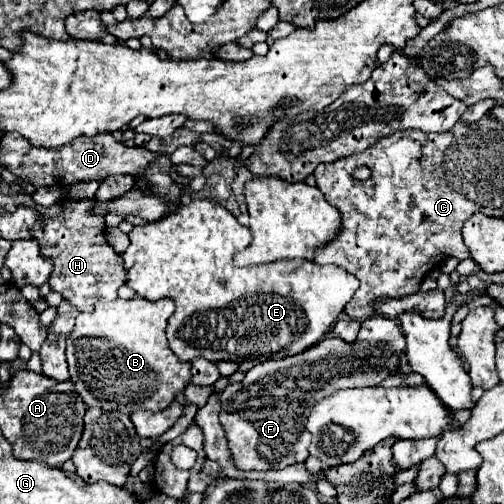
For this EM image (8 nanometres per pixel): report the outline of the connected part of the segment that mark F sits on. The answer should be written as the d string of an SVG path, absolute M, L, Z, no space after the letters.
M371 316L361 324L359 338L353 344L347 344L341 338L325 336L319 344L315 344L313 348L297 356L259 362L257 366L253 366L241 382L231 384L221 392L219 420L229 442L229 452L235 468L237 470L281 470L291 464L305 462L309 456L307 448L311 444L311 436L309 432L305 432L305 412L309 412L311 404L343 388L377 386L381 380L397 372L397 364L401 362L403 352L405 352L405 336L397 326L397 322L385 316Z

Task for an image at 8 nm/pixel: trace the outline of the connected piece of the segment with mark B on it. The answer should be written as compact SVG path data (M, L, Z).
M135 296L133 300L99 300L93 312L81 312L77 316L75 330L69 336L67 344L67 362L71 380L77 384L79 396L87 406L97 406L101 410L117 410L125 414L133 414L137 410L161 412L175 402L175 396L185 392L191 384L191 362L179 360L165 338L167 320L175 312L175 302L171 298L163 298L157 302L149 302L145 298Z

